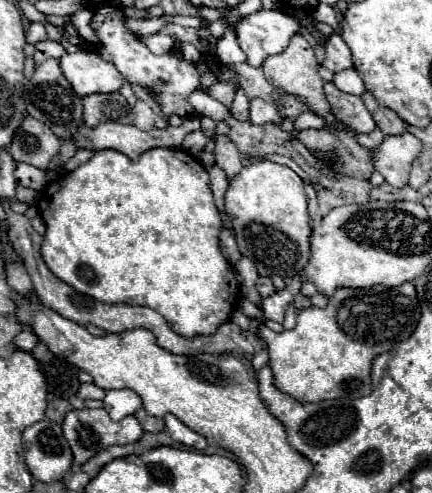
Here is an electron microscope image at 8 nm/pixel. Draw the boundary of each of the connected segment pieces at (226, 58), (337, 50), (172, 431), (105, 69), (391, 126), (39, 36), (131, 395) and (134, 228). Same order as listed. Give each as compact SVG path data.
M231 28L225 30L225 36L221 40L217 40L215 44L217 48L217 56L223 64L233 64L233 62L245 62L245 52L239 48L235 34L231 32Z
M335 32L329 36L327 44L325 44L325 60L323 60L323 68L327 68L329 72L341 72L345 68L351 68L353 62L351 62L351 52L349 52L349 46L343 42L341 34Z
M173 414L165 416L165 432L179 444L189 446L193 450L205 450L207 448L207 440L199 434L195 434L193 430L189 430L183 422L179 422Z
M95 50L65 54L61 58L61 70L81 98L95 92L117 92L123 82L121 72Z
M365 92L361 98L363 98L365 106L369 108L369 112L373 114L377 128L381 128L383 134L401 134L407 130L405 122L399 118L399 114L387 106L381 106L373 94Z
M29 24L29 30L27 30L27 42L29 44L39 44L39 42L45 42L47 40L47 30L43 24Z
M109 390L103 400L103 408L113 420L121 420L129 414L135 414L141 406L143 402L135 390Z
M151 148L151 150L143 152L137 162L133 162L117 150L99 150L85 164L81 164L77 170L67 172L65 176L47 184L39 196L37 208L39 208L39 214L41 214L45 228L47 228L45 236L43 236L43 244L41 244L41 256L43 256L45 264L49 266L49 270L59 280L73 286L77 292L87 294L87 296L103 302L103 304L131 304L131 306L153 308L155 312L159 312L167 320L167 324L171 326L173 332L177 332L179 336L185 336L185 338L199 336L199 334L209 336L209 334L217 332L217 328L223 322L227 322L231 312L235 310L235 304L239 298L239 284L237 284L233 266L225 260L225 256L221 254L221 248L219 248L221 216L219 216L219 210L215 206L215 200L213 200L209 172L189 152L185 152L181 148L177 148L177 150L175 148Z

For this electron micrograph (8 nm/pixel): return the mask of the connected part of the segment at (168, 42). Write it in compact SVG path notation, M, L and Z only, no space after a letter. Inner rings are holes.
M163 34L141 37L140 40L155 55L161 55L168 52L174 44L179 42L176 38Z

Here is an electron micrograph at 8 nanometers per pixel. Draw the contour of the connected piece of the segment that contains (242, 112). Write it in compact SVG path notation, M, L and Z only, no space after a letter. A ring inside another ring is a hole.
M240 88L235 94L230 112L239 121L248 120L249 103L243 89Z

